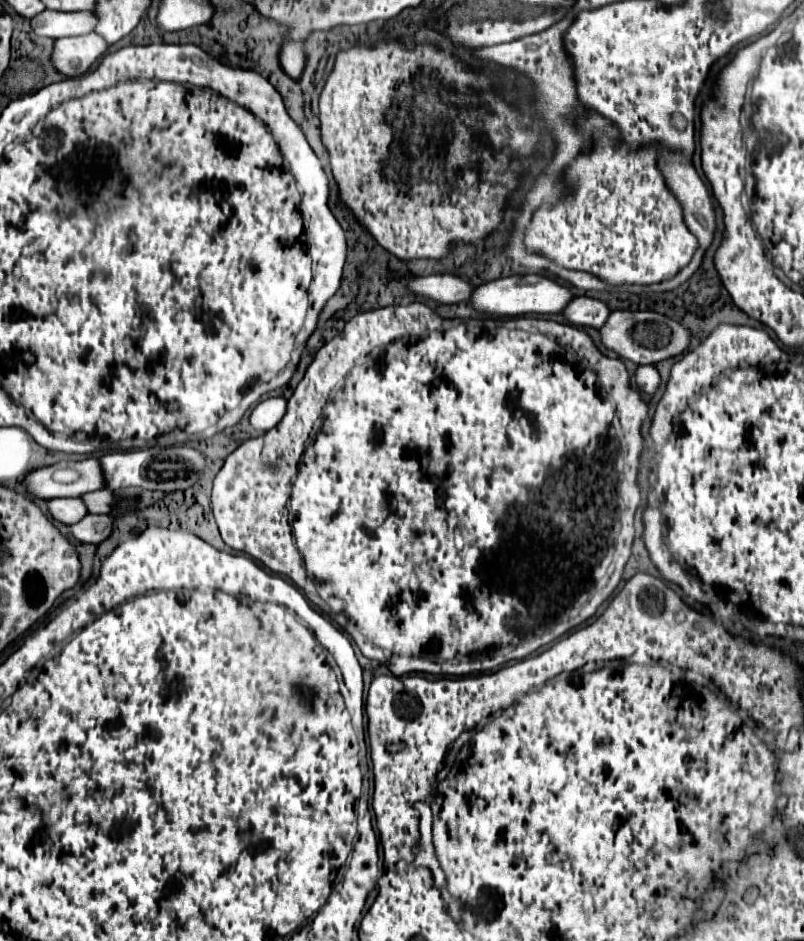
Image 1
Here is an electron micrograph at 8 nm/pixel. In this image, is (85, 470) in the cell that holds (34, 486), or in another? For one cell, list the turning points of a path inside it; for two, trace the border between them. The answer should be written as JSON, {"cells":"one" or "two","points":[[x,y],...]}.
{"cells":"one","points":[[77,486],[86,471]]}

